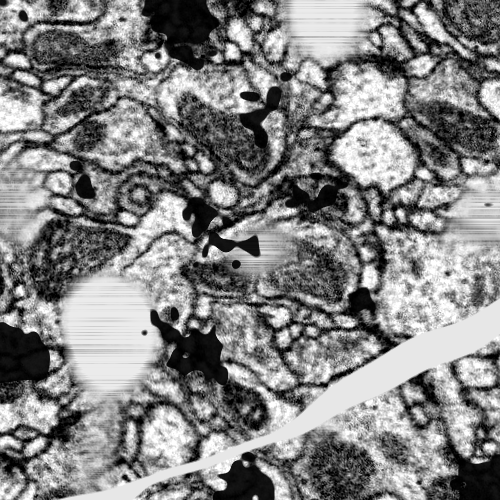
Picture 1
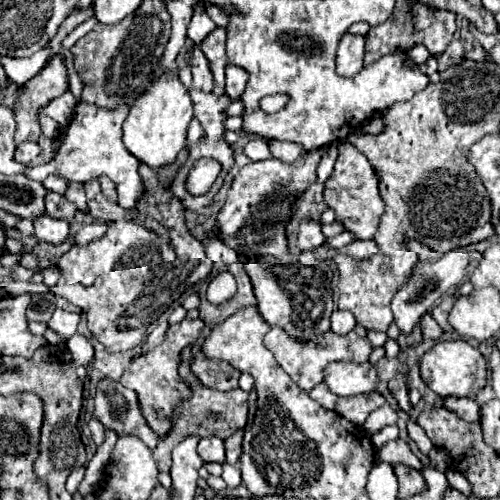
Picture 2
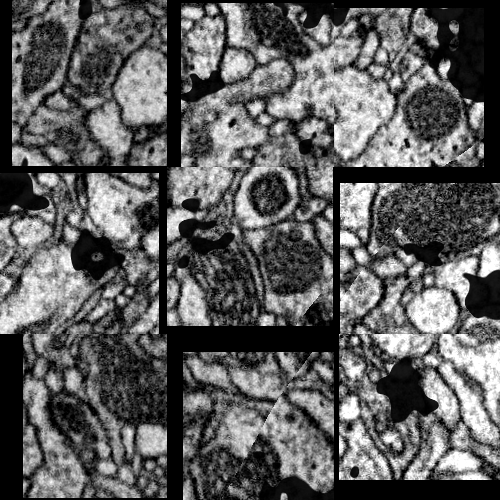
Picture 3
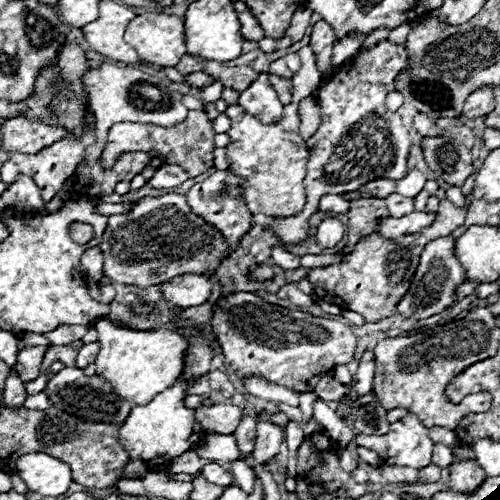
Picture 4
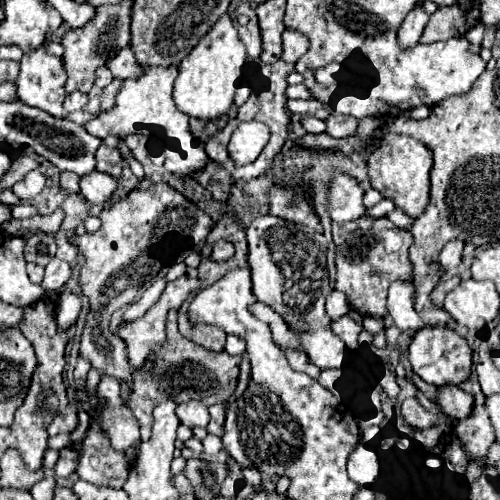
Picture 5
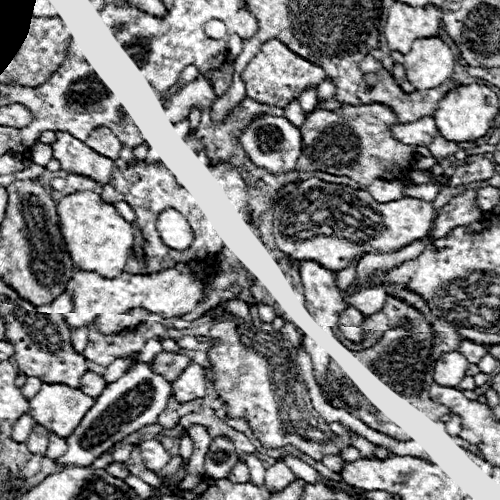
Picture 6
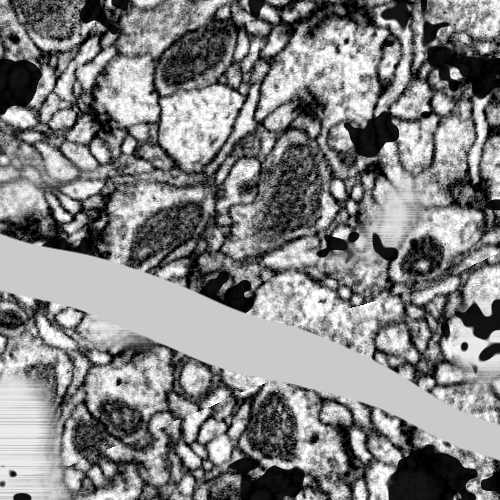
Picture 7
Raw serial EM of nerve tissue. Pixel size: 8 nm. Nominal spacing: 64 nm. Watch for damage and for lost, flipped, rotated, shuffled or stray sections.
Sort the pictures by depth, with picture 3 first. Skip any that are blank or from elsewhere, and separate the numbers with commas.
3, 6, 5, 2, 1, 4, 7

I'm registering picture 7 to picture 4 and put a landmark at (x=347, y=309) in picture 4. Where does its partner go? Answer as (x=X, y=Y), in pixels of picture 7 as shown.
(x=114, y=356)

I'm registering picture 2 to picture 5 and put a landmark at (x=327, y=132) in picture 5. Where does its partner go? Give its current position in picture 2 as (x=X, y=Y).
(x=279, y=158)

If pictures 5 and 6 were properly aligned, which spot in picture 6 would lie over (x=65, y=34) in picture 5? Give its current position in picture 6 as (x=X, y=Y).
(x=23, y=365)

